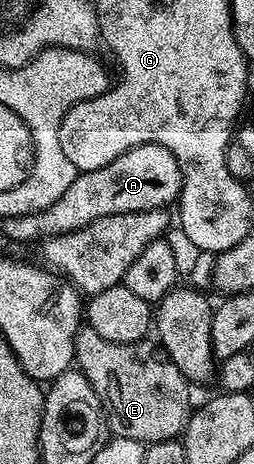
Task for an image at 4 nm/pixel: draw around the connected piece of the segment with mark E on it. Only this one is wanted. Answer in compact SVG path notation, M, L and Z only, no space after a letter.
M84 324L76 334L74 362L104 401L108 424L115 437L133 438L147 444L183 435L194 409L192 394L188 391L190 383L155 341L114 344L102 340L98 332Z

